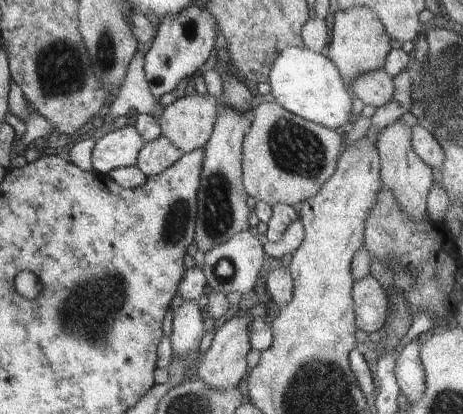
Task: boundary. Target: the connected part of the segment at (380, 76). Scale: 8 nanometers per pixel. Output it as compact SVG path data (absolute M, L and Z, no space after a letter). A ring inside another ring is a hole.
M384 68L367 72L357 78L350 78L349 84L354 97L359 98L365 106L379 108L394 98L393 77L389 76Z

